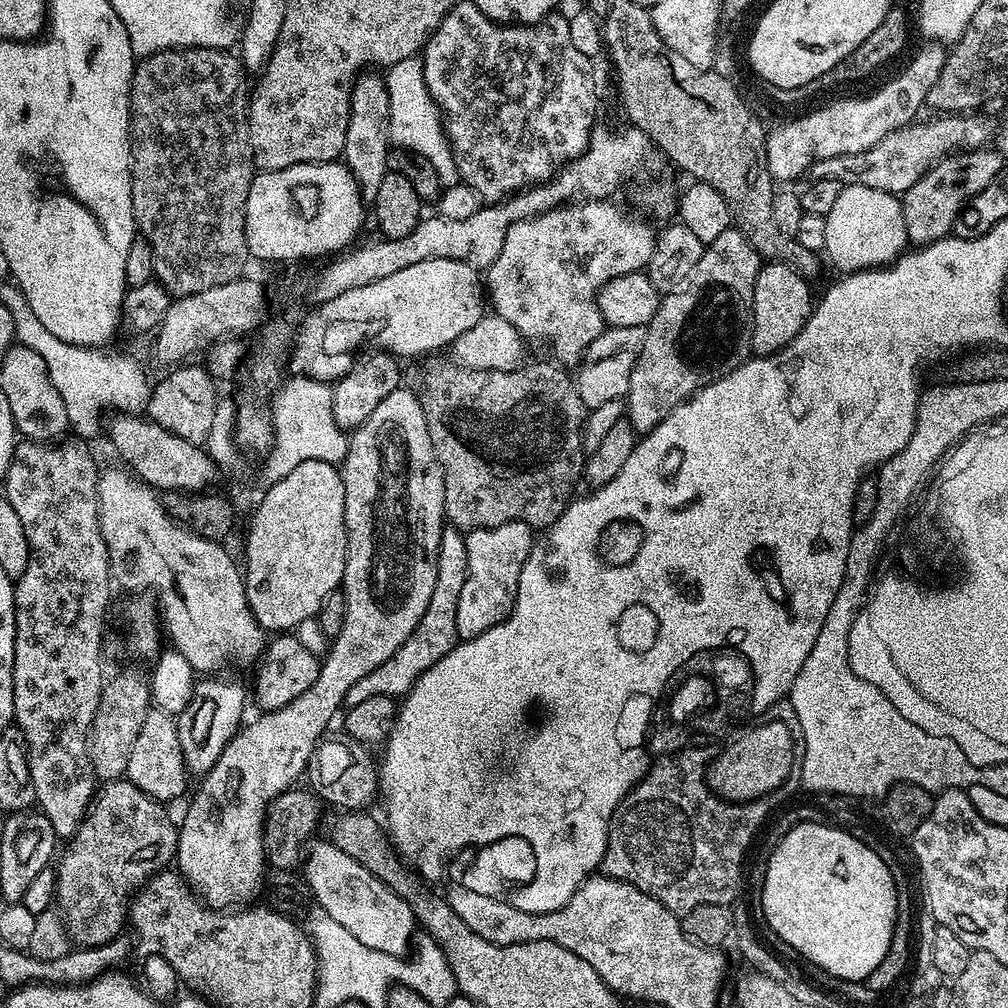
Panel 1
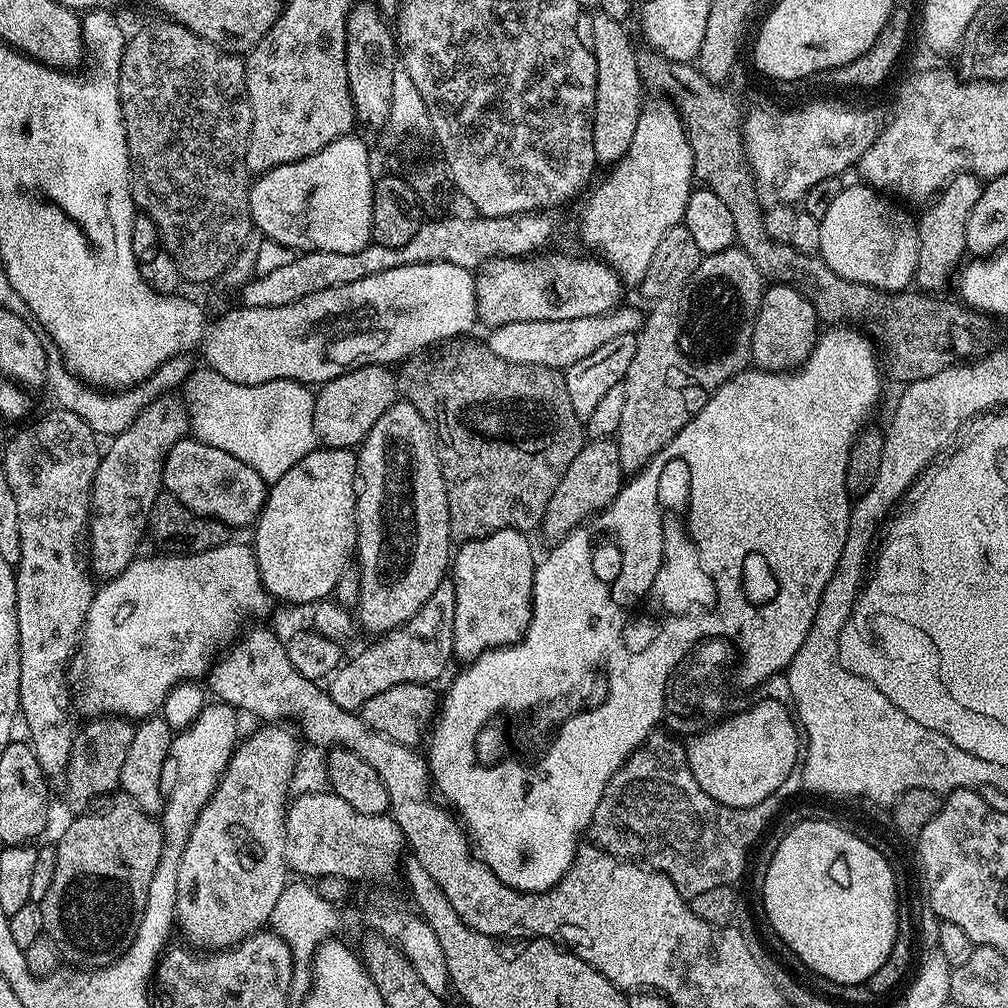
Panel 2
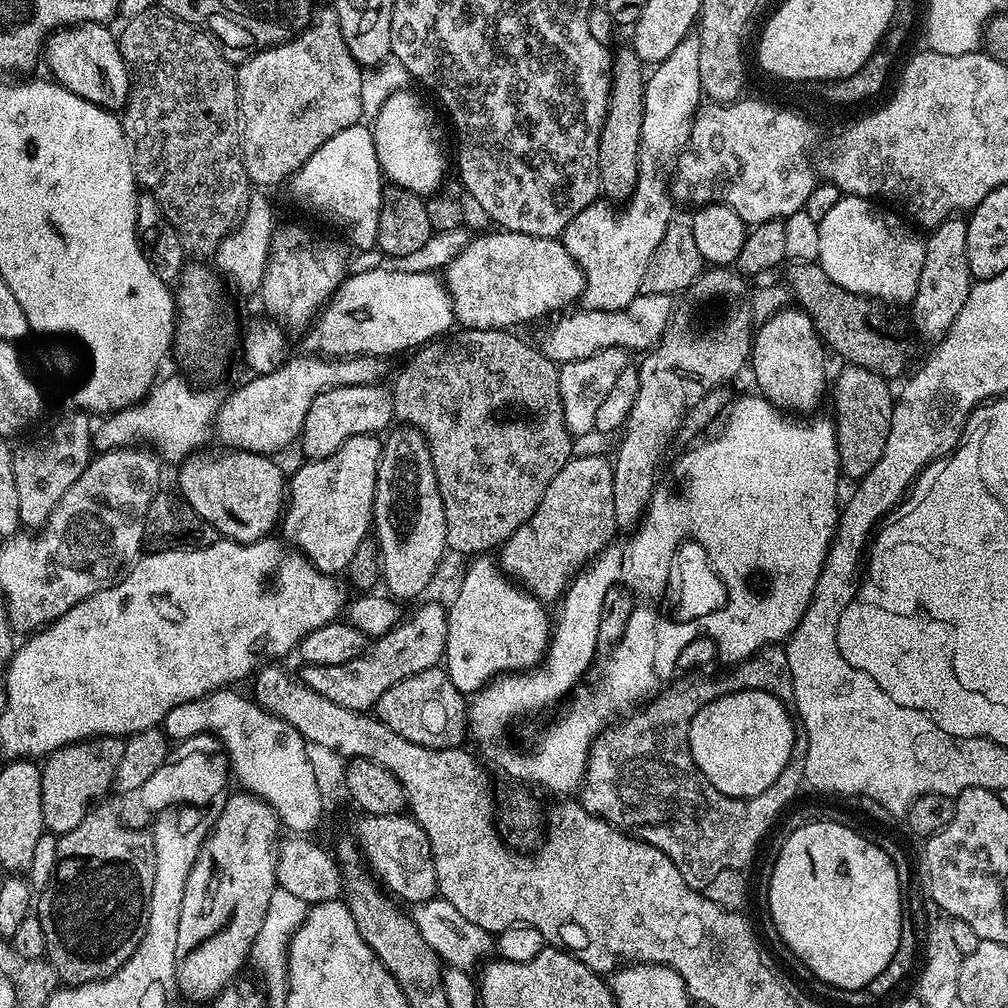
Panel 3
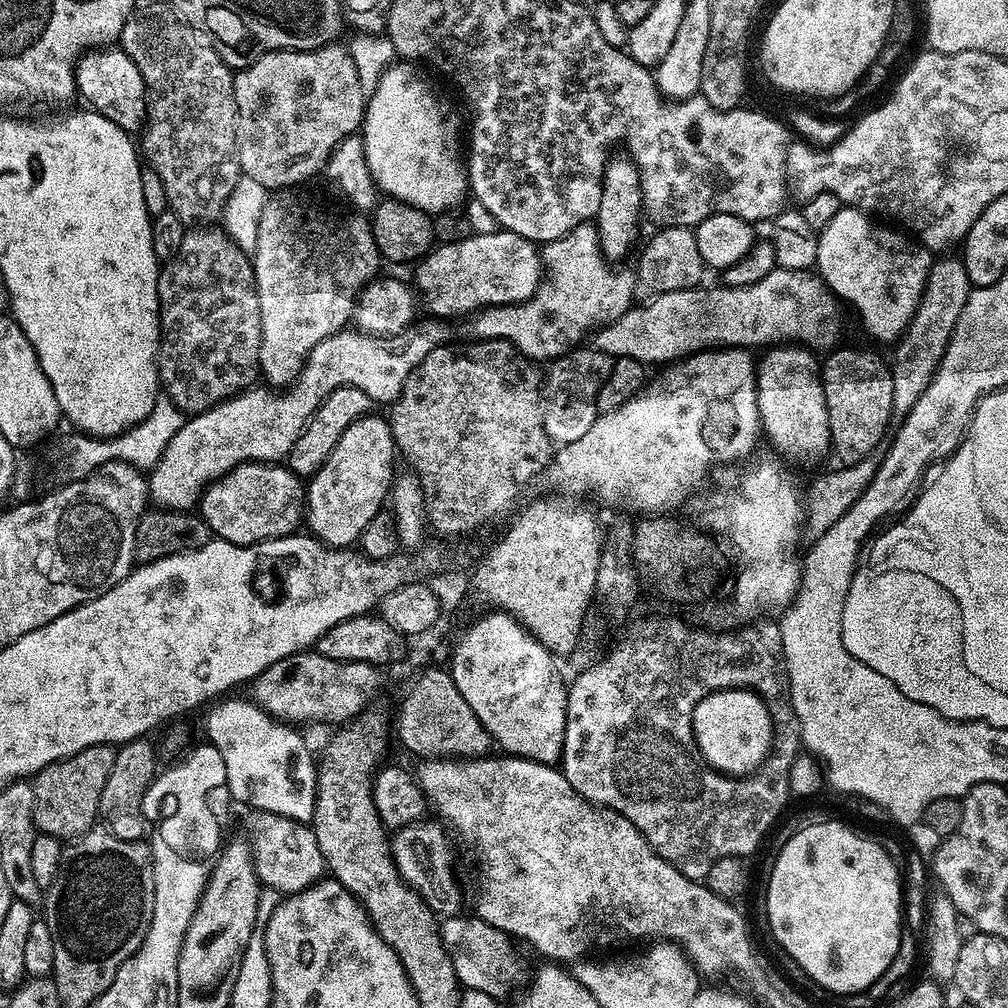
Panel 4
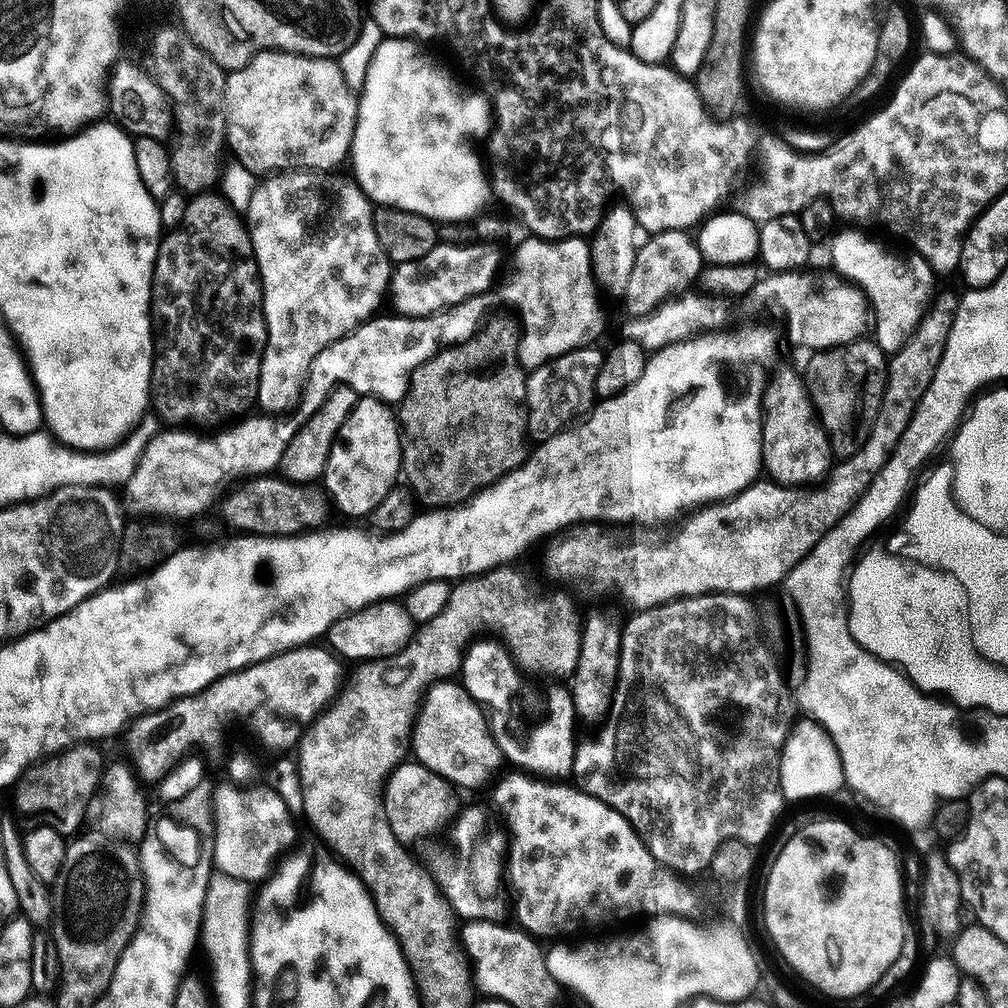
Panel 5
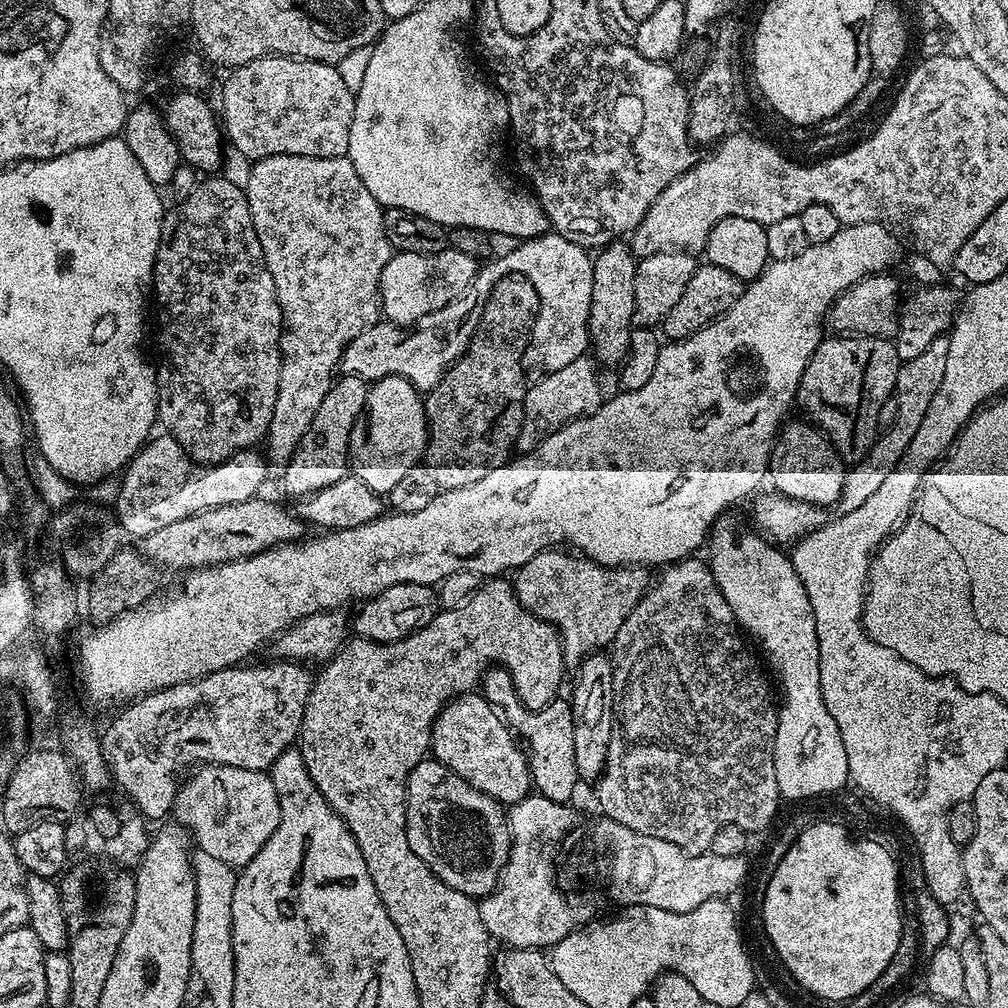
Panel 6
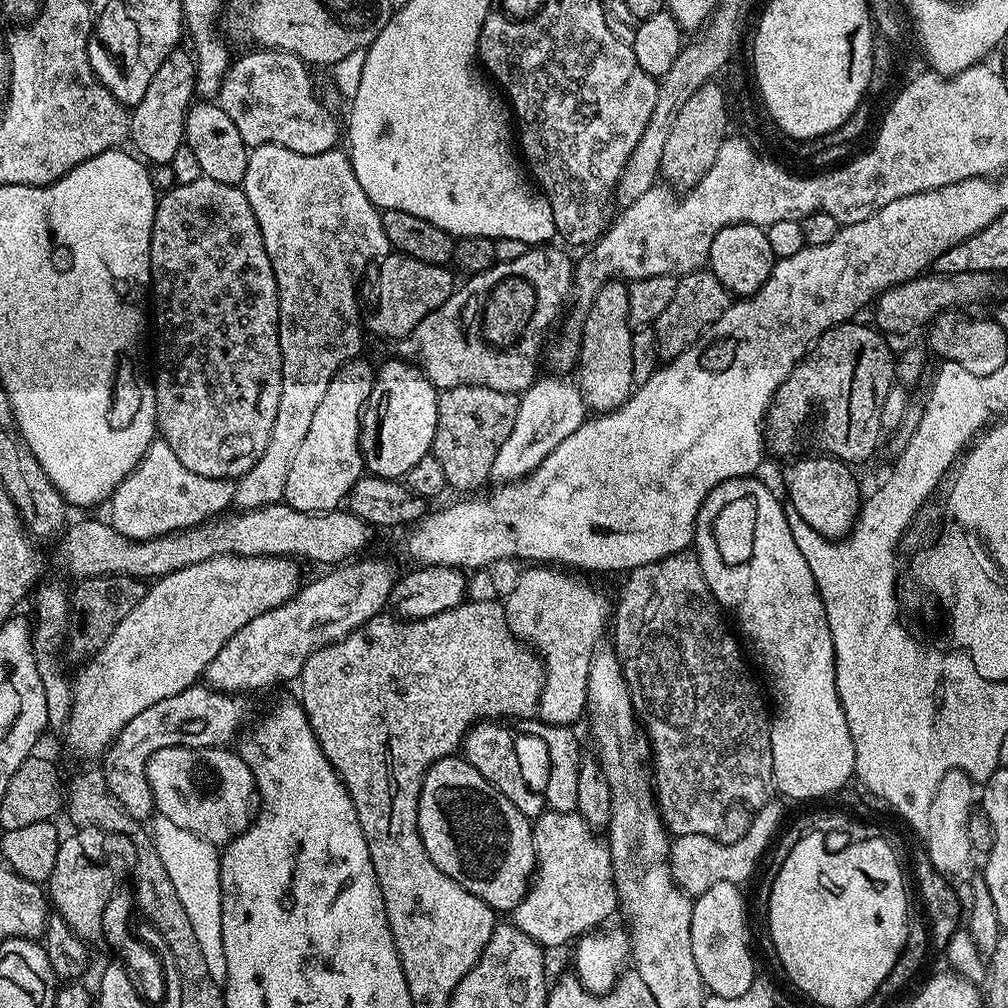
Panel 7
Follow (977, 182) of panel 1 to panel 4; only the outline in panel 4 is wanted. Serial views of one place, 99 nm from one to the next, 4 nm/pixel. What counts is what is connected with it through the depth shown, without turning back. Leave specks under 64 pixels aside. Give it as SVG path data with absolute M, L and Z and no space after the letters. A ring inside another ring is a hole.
M952 254L933 259L920 304L912 315L912 321L908 323L908 329L895 345L896 357L890 360L894 386L892 415L896 418L904 417L912 409L914 402L918 402L918 398L922 396L922 390L930 386L932 375L940 368L948 345L952 343L956 323L974 287L966 274L963 259L959 255L948 255Z

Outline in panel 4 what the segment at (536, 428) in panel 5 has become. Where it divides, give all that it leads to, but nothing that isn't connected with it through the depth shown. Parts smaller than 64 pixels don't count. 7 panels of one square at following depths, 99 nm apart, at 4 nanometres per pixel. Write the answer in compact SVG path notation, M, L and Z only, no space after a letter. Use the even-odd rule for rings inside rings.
M580 346L551 361L552 368L542 380L544 425L557 445L578 442L597 418L596 395L612 370L614 357L591 346Z

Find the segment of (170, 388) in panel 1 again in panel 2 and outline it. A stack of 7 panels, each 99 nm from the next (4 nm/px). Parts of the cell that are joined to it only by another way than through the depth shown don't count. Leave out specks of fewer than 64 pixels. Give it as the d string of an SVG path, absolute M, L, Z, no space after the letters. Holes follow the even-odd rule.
M165 394L158 397L156 400L152 400L145 408L137 414L131 425L128 428L122 430L120 433L111 437L110 443L112 444L106 451L101 455L100 465L98 470L94 474L94 482L92 483L92 510L88 518L88 535L86 537L86 552L90 557L90 568L97 577L100 578L111 578L122 574L128 569L129 564L133 560L137 559L138 552L136 552L136 543L140 540L140 535L145 535L148 526L148 515L150 510L154 506L154 498L158 498L162 491L162 481L164 479L164 459L166 454L177 444L179 440L185 439L190 432L190 421L188 418L188 406L184 403L183 399L176 394Z

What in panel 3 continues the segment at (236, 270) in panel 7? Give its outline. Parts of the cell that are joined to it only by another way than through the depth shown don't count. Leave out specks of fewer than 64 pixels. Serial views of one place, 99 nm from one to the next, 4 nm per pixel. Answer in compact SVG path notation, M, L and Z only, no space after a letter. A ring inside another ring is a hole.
M185 263L175 281L176 335L172 338L171 355L176 356L177 362L189 372L189 377L201 376L204 380L216 380L227 370L232 360L232 343L235 340L237 343L238 328L236 332L235 322L224 313L224 300L220 297L221 277L204 264L207 263Z

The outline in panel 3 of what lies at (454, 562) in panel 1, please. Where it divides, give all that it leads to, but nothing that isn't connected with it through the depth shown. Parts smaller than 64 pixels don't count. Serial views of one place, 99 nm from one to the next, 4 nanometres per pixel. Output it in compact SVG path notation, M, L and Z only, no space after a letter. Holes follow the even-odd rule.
M443 603L424 604L409 620L408 617L401 619L385 636L375 637L358 658L338 666L304 664L298 673L299 679L310 690L325 696L330 702L336 702L338 706L344 706L346 710L368 712L375 709L378 698L382 698L390 686L441 663L447 625L448 609Z

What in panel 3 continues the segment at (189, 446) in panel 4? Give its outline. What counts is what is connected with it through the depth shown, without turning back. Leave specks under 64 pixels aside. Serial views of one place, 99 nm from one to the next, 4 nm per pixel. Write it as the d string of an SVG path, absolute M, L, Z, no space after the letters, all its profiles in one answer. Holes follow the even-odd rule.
M303 354L293 360L285 359L277 367L275 372L262 372L253 375L253 380L245 382L241 388L236 388L227 397L223 397L222 403L216 409L214 421L214 436L224 443L228 450L241 452L259 452L261 454L277 454L287 444L292 445L297 441L302 430L302 422L306 422L306 410L310 410L310 402L318 398L328 388L337 388L346 384L358 386L362 384L378 384L388 372L389 361L378 356L346 356L343 358L329 358L319 354Z

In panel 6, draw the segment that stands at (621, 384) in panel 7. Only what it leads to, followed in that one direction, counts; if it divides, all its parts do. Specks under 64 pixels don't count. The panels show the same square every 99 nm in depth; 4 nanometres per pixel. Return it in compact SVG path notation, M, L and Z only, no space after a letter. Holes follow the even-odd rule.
M624 242L605 244L595 253L592 262L594 290L590 290L588 339L591 355L601 365L604 363L616 366L623 361L624 357L628 355L628 343L633 329L634 274L638 260L632 255L631 247L627 243L620 243Z

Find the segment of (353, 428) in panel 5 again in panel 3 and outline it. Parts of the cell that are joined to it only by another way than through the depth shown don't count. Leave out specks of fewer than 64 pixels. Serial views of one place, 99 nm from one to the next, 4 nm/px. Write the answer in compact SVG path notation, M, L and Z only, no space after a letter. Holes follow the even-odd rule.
M379 435L355 436L334 454L330 454L321 460L308 460L297 470L291 473L286 484L286 507L282 517L283 539L293 549L299 550L308 557L308 560L319 572L329 574L340 574L348 567L348 563L354 558L354 550L363 540L369 539L370 529L373 527L372 503L374 502L374 486L378 478L378 462L380 461L380 450L382 440Z

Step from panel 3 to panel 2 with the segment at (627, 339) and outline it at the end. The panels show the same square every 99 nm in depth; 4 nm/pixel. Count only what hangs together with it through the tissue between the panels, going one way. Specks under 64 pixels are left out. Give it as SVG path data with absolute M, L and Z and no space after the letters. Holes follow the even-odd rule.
M617 306L601 316L570 318L569 320L527 320L510 322L491 329L487 334L488 349L498 358L526 366L546 366L567 370L574 362L590 358L598 346L606 346L613 338L622 338L622 334L636 336L644 327L645 313L636 308Z

